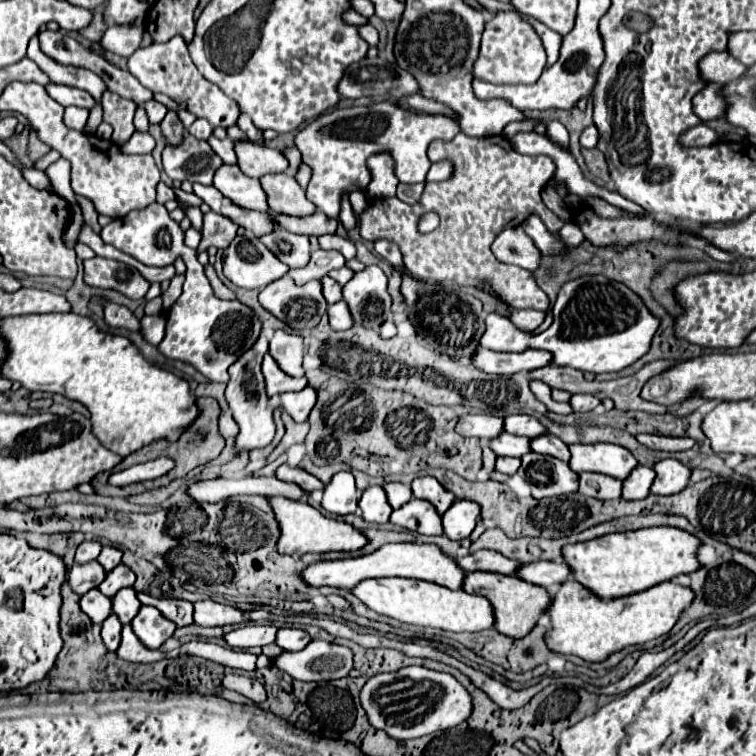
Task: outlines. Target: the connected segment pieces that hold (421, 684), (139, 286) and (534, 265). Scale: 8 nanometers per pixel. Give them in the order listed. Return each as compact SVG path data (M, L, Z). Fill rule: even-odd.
M406 666L398 672L382 672L368 678L360 690L360 704L370 724L378 730L386 730L386 734L396 740L420 738L454 728L472 712L470 694L454 676L420 666Z
M100 256L92 260L84 260L84 282L94 288L116 290L132 300L144 298L144 294L150 288L150 284L140 276L136 268Z
M521 225L502 230L492 242L492 252L506 264L516 264L530 272L540 268L541 252Z

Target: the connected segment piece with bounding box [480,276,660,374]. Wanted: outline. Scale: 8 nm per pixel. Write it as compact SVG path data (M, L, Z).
M584 276L564 284L560 294L562 298L558 298L552 308L554 322L546 332L532 336L530 332L516 328L506 316L490 312L486 316L486 332L480 346L496 352L524 352L526 348L540 348L554 354L552 364L594 374L620 372L650 350L660 318L656 318L642 298L628 286L608 280L606 276Z

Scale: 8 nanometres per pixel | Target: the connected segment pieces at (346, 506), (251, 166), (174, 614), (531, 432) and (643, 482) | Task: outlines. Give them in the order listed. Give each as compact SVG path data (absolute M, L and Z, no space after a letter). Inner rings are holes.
M350 472L334 474L332 482L324 488L322 508L330 514L354 514L358 510L358 494L354 486L354 476Z
M238 140L234 142L238 168L252 178L260 178L264 174L278 174L288 168L288 160L282 152L268 148L264 144Z
M138 594L138 600L142 604L148 604L148 606L154 606L158 608L168 620L172 620L176 626L188 626L192 624L192 604L186 602L186 600L158 600L158 598L152 598L148 594Z
M516 414L516 416L506 416L504 418L504 432L508 434L516 434L516 436L526 436L526 438L534 438L544 434L544 426L528 414Z
M636 466L630 476L622 482L622 498L624 500L642 500L650 494L650 486L654 480L654 470L646 466Z

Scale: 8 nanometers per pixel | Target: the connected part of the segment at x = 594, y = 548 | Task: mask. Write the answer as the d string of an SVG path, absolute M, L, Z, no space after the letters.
M672 526L642 528L632 532L606 534L580 544L568 544L562 548L562 558L570 566L576 582L586 586L598 598L620 598L648 590L660 582L672 580L678 574L690 574L700 568L696 560L696 548L700 540L686 530Z

